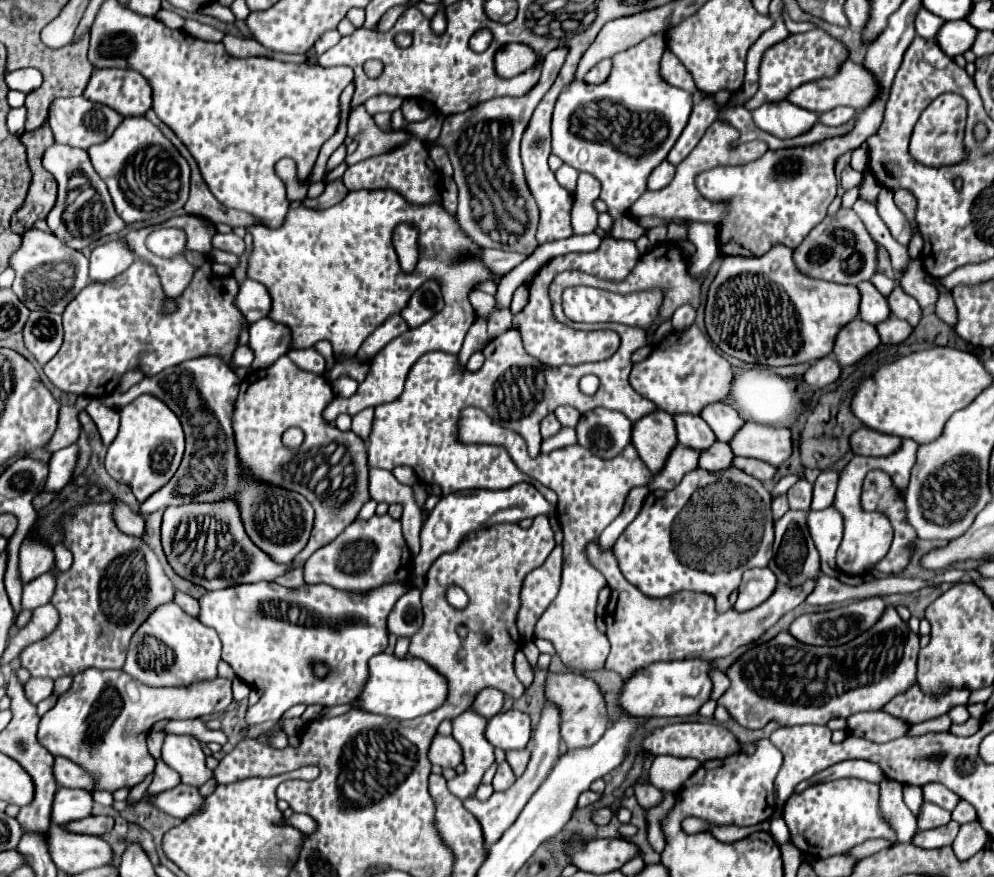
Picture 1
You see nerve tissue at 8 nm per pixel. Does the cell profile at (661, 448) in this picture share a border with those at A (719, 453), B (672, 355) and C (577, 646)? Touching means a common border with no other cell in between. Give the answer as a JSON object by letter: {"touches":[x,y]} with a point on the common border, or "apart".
{"A":"apart","B":{"touches":[666,411]},"C":{"touches":[642,460]}}

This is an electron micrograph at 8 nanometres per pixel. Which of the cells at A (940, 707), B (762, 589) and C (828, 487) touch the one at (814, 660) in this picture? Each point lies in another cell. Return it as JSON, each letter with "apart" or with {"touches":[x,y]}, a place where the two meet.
{"A":{"touches":[897,695]},"B":"apart","C":"apart"}

